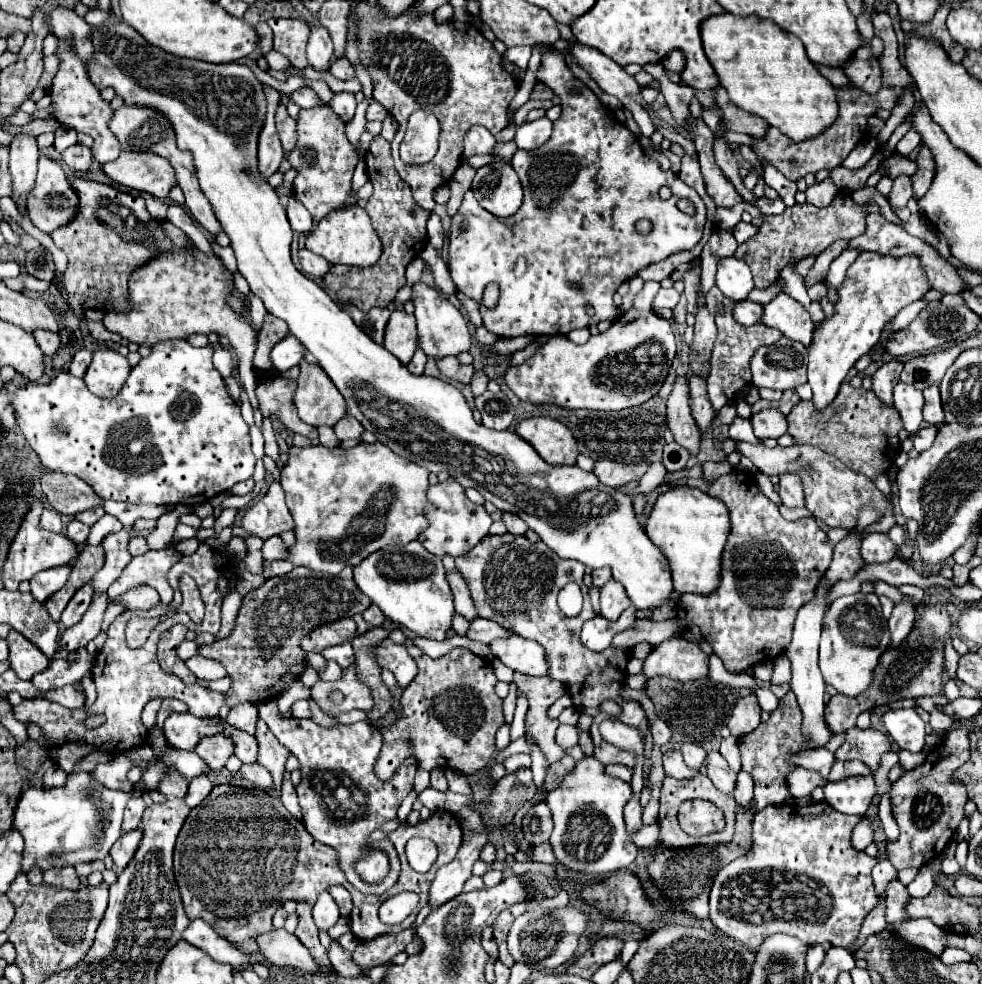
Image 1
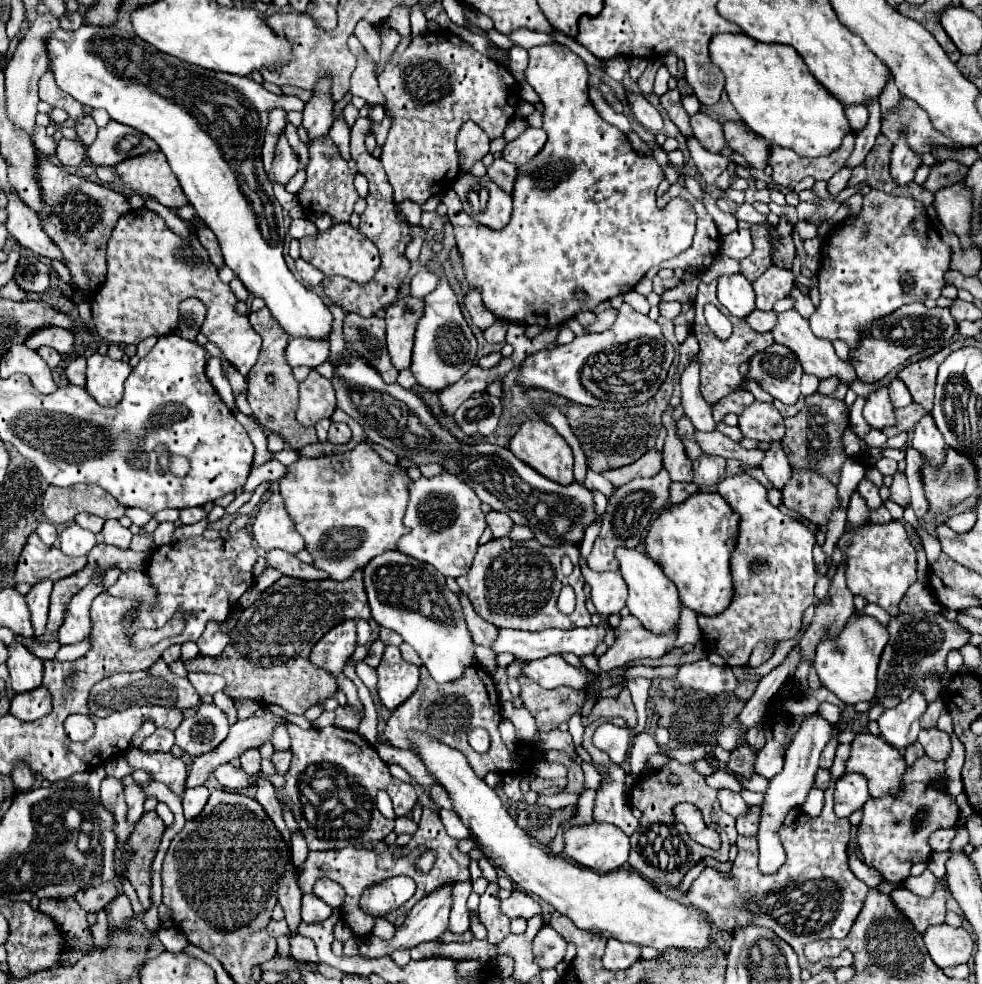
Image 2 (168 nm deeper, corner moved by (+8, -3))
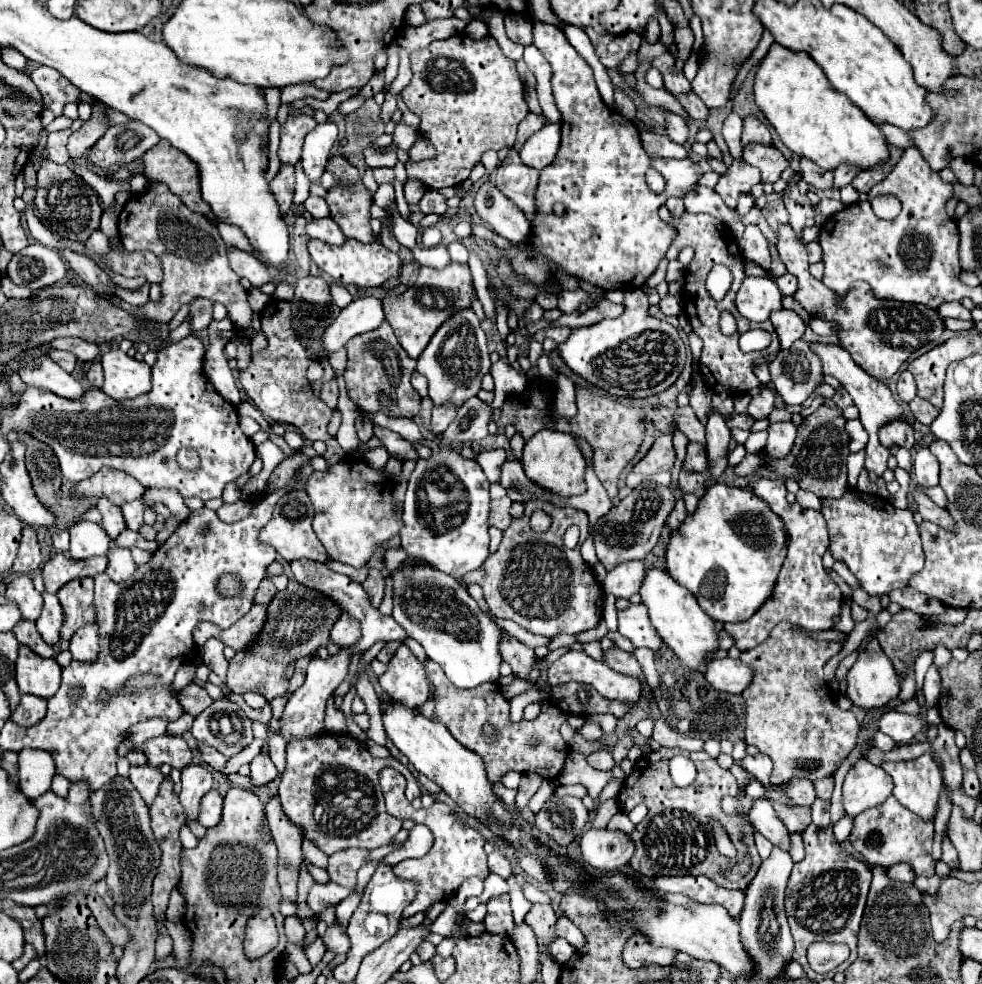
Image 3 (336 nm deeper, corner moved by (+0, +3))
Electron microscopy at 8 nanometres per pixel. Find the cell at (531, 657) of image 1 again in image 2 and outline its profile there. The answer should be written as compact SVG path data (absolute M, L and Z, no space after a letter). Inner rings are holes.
M546 656L542 660L532 660L524 666L522 674L536 680L542 688L548 688L548 690L554 690L560 686L594 688L598 684L598 676L568 664L562 656Z

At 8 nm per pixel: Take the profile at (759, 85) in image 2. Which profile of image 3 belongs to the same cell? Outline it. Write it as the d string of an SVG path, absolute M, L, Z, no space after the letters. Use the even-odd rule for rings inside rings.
M774 42L756 70L754 100L780 140L794 154L810 158L822 168L840 164L870 168L876 162L886 162L890 156L878 126L830 86L822 68L806 52L794 52Z

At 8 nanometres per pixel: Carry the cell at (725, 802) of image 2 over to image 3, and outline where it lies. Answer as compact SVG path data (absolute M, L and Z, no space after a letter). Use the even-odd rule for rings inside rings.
M758 798L754 800L750 812L748 812L748 818L752 822L752 826L762 832L772 844L788 850L790 848L790 838L788 838L788 830L786 826L782 824L782 820L776 816L774 808L772 808L772 802L766 800L766 798Z

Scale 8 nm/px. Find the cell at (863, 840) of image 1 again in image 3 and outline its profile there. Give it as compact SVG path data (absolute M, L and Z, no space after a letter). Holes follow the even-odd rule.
M894 864L894 866L888 866L886 868L888 872L888 878L890 880L900 880L900 882L912 882L912 878L914 878L914 872L910 870L910 866L906 866L906 864Z

